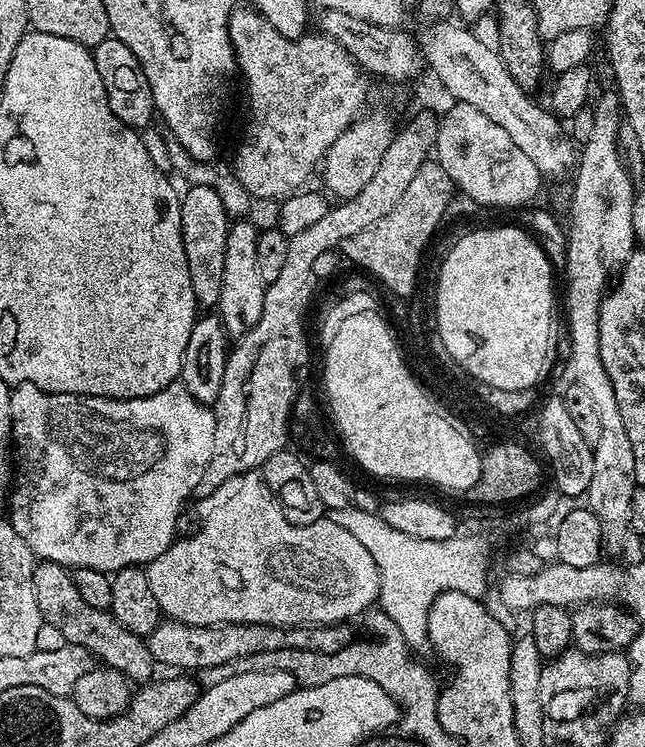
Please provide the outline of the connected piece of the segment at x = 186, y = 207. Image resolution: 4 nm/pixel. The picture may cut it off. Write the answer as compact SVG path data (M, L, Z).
M193 184L183 189L180 217L182 246L186 250L186 266L190 266L190 286L194 286L194 298L201 309L215 309L220 303L222 273L226 266L226 234L230 223L228 212L224 209L222 198L210 185Z

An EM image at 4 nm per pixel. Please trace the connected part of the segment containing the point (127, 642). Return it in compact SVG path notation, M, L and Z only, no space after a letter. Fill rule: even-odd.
M40 560L32 575L32 585L41 621L58 629L68 644L90 650L90 654L99 663L100 660L104 663L101 665L121 672L129 681L148 682L153 679L154 661L147 643L128 628L124 628L110 611L89 606L82 594L78 594L72 572L64 565Z

